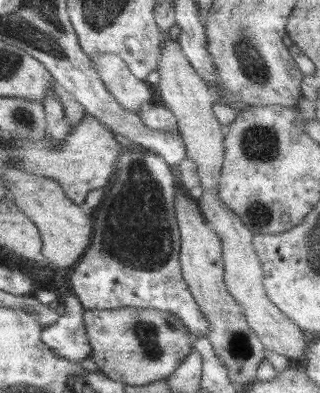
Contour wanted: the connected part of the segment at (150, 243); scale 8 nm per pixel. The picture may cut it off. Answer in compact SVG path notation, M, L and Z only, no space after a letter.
M133 150L120 155L116 161L114 177L93 214L91 242L77 265L69 271L68 282L86 310L126 307L161 309L181 319L196 339L202 339L209 332L209 321L200 311L181 272L181 236L174 207L175 183L171 167L161 156L154 153L140 155Z

